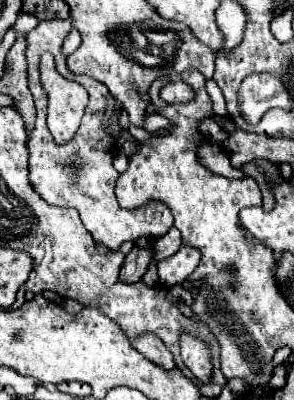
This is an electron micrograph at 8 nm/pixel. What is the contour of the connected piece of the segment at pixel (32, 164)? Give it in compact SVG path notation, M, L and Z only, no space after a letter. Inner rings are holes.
M71 18L65 20L45 20L39 22L39 26L27 34L27 80L29 90L33 94L33 102L37 108L37 122L35 130L27 140L29 148L29 182L33 190L51 206L59 208L75 208L81 214L81 220L87 228L87 232L93 236L95 242L107 246L109 250L119 250L123 242L135 242L141 236L161 238L167 234L167 230L173 226L173 216L161 202L151 202L147 206L141 206L137 210L125 210L117 204L115 198L115 182L117 182L117 170L113 168L113 156L115 156L115 140L107 134L111 118L121 114L121 106L111 96L105 84L89 78L79 76L67 70L67 58L61 52L63 40L73 30ZM43 52L51 52L57 62L57 70L79 84L83 84L89 92L89 104L85 108L77 134L73 140L69 140L63 146L57 146L53 140L45 118L47 118L47 92L41 86L39 80L39 56Z

